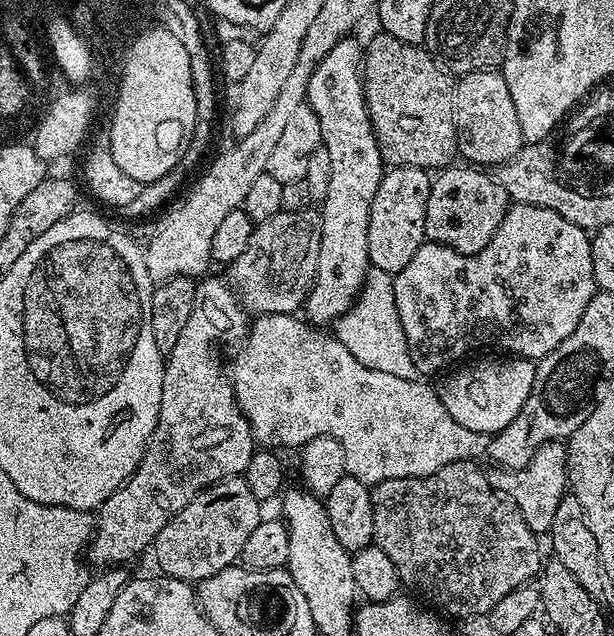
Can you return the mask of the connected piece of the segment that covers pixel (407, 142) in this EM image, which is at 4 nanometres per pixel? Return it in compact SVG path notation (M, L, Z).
M384 31L378 35L365 44L361 71L367 113L384 165L428 170L448 167L459 146L453 122L452 73L426 47L401 42Z

